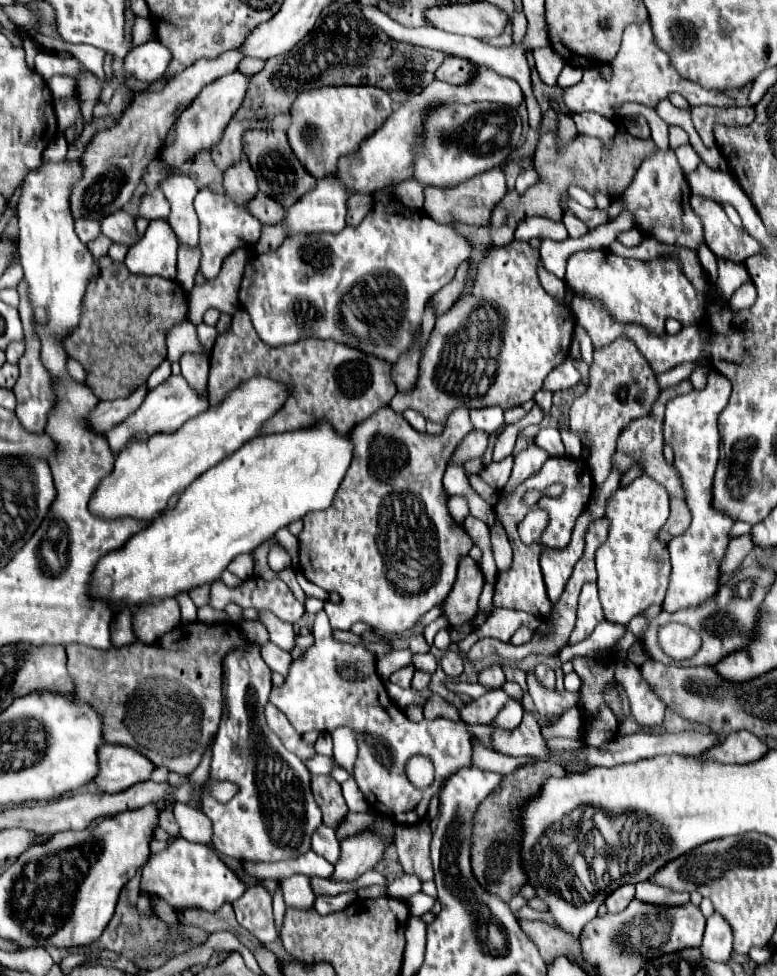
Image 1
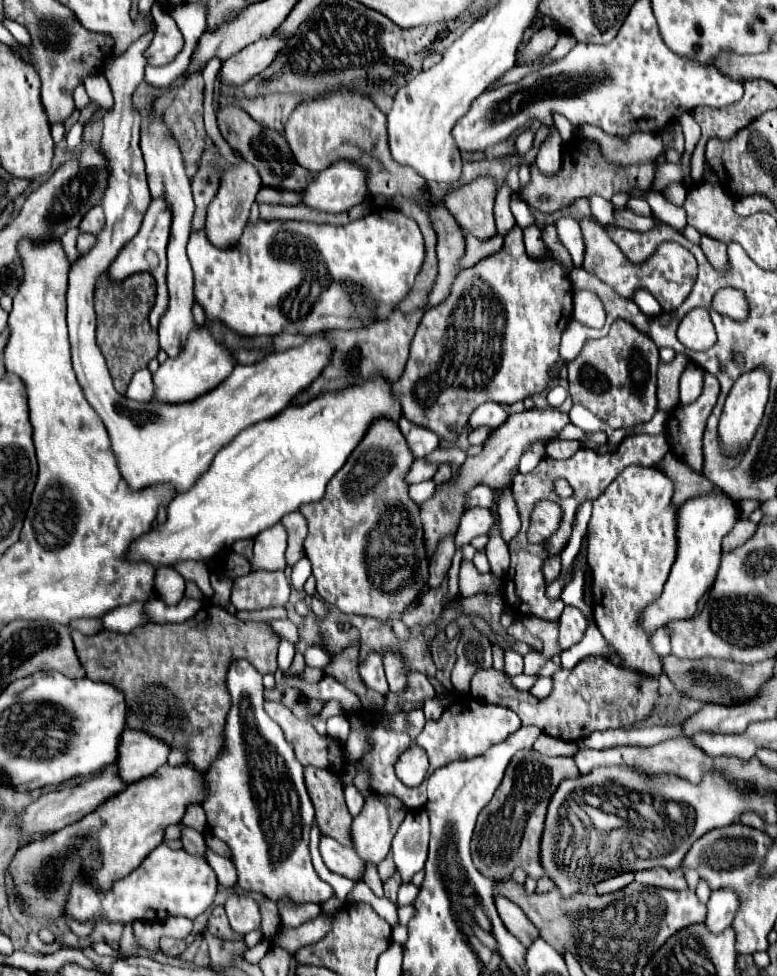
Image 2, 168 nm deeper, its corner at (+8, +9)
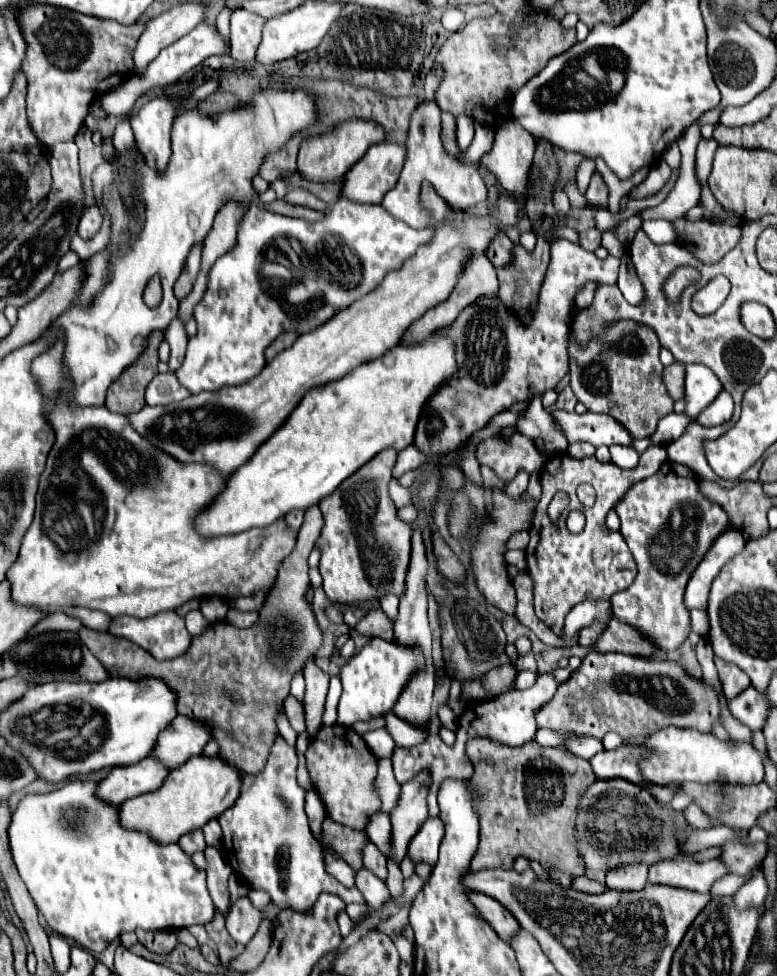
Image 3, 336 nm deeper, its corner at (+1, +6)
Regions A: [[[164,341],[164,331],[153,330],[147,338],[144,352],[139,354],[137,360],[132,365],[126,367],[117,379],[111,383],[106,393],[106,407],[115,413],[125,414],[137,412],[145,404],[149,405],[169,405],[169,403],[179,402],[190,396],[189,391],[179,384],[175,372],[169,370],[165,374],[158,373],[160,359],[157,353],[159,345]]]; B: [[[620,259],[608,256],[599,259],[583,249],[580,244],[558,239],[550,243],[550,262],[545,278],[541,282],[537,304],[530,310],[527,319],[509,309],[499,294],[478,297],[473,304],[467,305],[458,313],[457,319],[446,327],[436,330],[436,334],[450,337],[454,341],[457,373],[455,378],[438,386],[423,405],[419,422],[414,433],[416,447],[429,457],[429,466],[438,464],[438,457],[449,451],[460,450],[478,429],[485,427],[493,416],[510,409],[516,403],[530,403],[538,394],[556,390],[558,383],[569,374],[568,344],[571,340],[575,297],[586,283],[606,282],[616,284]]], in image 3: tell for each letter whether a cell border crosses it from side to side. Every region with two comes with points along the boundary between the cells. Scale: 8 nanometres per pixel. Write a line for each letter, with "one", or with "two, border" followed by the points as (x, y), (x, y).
A: two, border (158, 374), (144, 388), (143, 397), (146, 403)
B: one

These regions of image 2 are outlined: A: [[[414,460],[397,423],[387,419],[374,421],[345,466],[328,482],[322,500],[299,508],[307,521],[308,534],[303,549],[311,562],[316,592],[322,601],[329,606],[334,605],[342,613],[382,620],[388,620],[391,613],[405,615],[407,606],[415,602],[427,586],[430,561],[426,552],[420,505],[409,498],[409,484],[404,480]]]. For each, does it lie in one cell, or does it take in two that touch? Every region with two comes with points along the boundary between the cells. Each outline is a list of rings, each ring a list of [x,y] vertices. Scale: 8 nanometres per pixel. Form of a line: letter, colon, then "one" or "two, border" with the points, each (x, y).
A: one

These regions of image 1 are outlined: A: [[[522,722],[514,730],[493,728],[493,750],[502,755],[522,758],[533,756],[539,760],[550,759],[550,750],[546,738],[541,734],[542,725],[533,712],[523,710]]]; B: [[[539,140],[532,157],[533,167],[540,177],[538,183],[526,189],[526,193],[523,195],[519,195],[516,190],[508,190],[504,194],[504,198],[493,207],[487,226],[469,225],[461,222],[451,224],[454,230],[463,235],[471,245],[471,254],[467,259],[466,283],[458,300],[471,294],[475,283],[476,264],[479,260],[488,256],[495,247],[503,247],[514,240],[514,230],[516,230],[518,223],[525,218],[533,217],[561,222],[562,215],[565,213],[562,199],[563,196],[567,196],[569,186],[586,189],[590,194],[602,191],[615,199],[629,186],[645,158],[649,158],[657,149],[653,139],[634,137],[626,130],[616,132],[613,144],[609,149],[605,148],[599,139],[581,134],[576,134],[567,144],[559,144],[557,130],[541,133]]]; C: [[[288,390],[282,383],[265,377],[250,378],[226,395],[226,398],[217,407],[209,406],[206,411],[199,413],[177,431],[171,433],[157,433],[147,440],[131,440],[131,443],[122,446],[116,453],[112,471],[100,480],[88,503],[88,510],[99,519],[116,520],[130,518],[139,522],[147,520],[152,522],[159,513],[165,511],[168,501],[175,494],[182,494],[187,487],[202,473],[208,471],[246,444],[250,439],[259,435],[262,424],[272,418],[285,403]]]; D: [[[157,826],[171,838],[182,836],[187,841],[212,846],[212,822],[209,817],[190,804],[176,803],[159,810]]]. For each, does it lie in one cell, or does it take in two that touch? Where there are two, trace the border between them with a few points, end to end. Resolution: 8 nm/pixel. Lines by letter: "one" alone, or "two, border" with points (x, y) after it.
A: one
B: one
C: one
D: two, border (171, 805), (170, 808), (177, 824), (179, 835)

